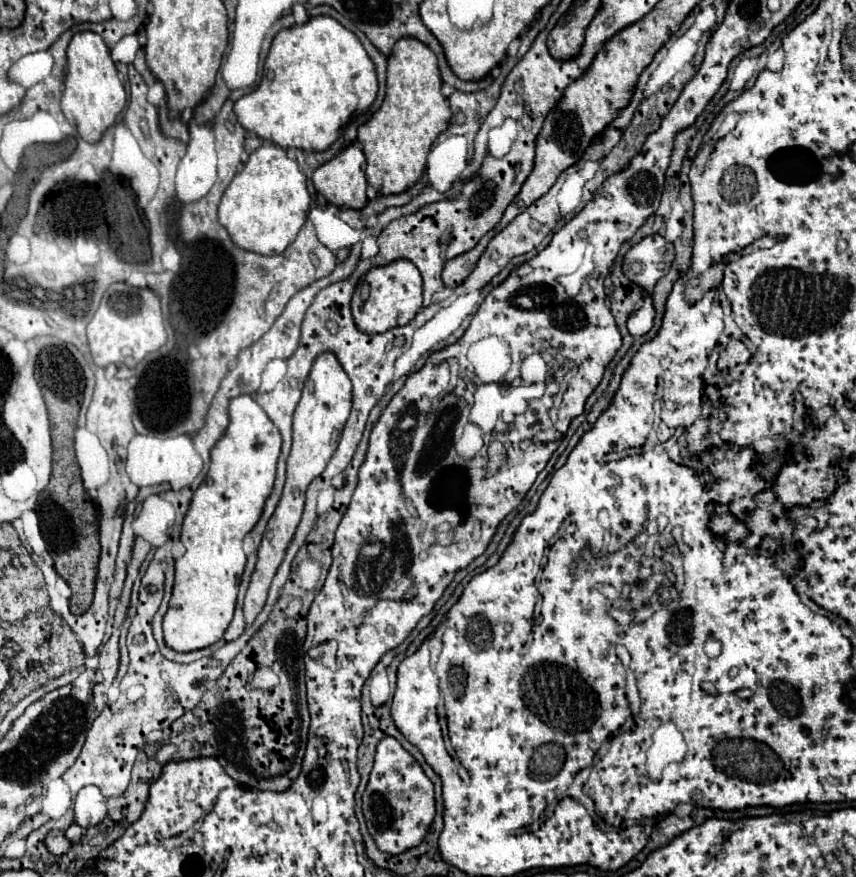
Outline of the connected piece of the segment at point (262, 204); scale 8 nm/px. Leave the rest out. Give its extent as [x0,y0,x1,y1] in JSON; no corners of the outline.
[218,143,310,255]

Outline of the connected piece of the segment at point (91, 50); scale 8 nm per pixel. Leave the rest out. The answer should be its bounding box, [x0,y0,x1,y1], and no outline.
[60,31,126,143]

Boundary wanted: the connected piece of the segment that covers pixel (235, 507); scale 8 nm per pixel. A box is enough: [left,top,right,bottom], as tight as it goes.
[164,395,282,651]

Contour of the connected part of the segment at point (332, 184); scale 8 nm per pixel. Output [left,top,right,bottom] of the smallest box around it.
[314,145,368,209]

